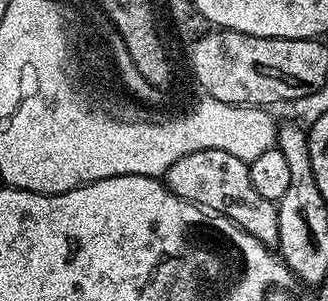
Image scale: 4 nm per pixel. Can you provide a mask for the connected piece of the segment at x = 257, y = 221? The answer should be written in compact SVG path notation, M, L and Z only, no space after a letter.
M218 149L191 151L183 155L183 159L175 159L175 163L171 163L169 170L163 174L163 180L172 193L179 195L179 199L223 215L247 231L247 235L259 239L267 246L276 246L277 206L255 191L249 166L243 159L235 159L235 155Z

